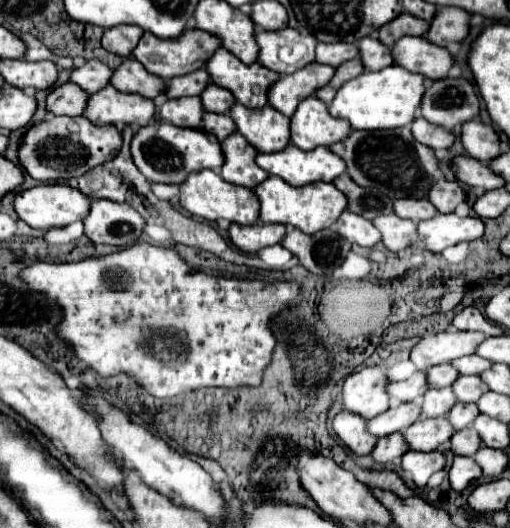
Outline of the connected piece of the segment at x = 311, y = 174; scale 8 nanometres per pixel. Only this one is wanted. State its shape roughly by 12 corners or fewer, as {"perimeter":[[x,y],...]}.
{"perimeter":[[329,147],[259,153],[257,165],[293,187],[347,171]]}

